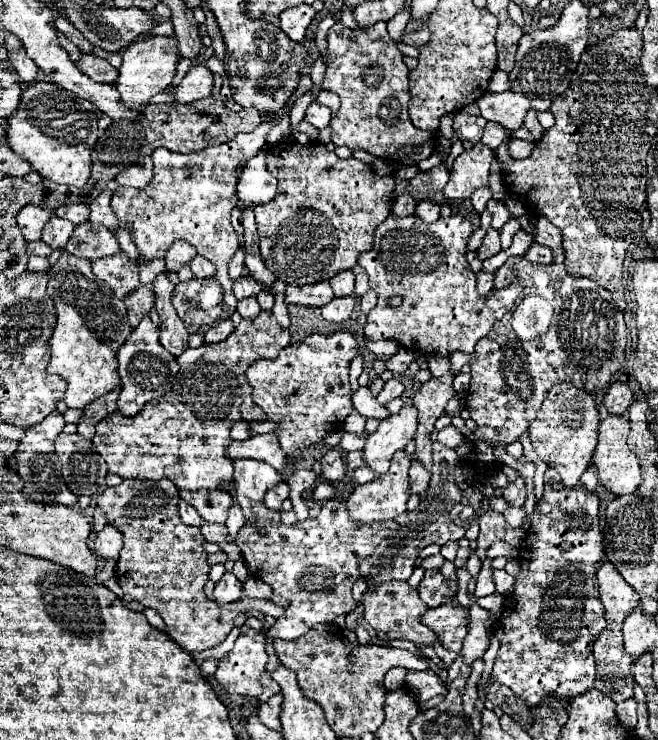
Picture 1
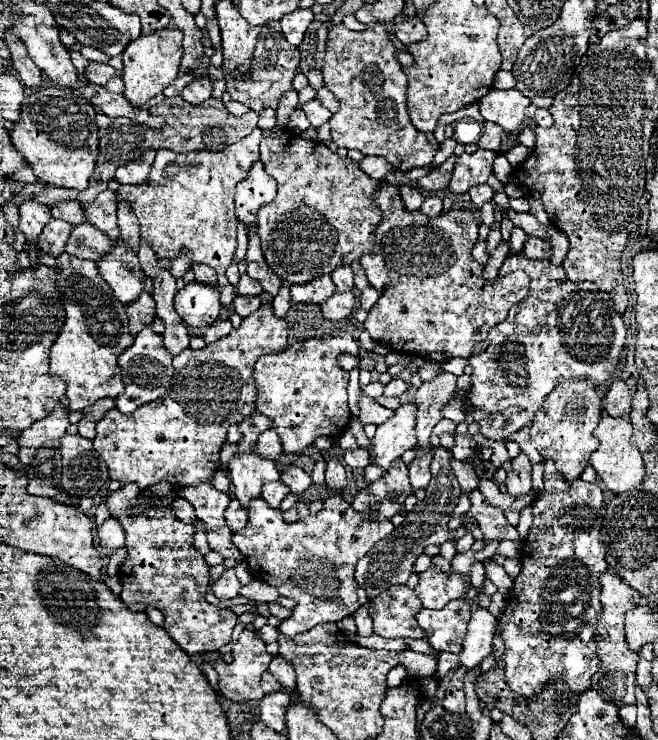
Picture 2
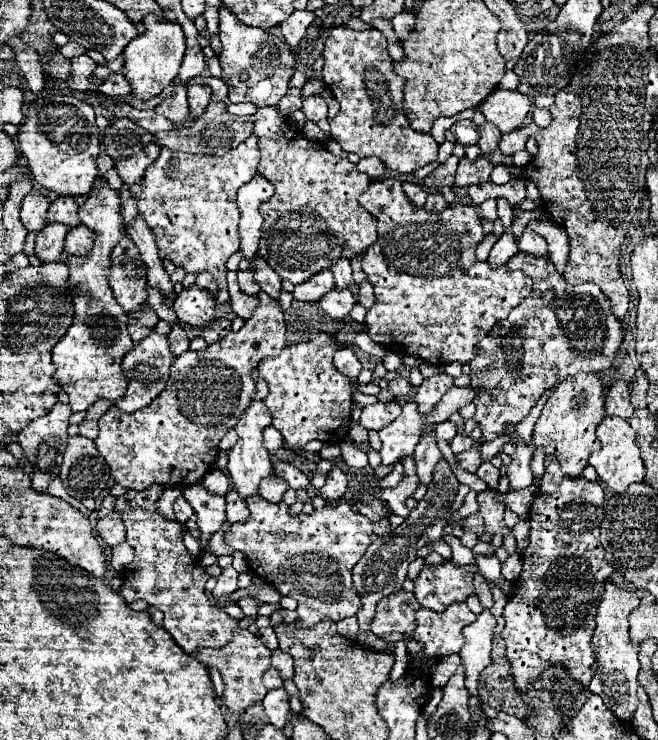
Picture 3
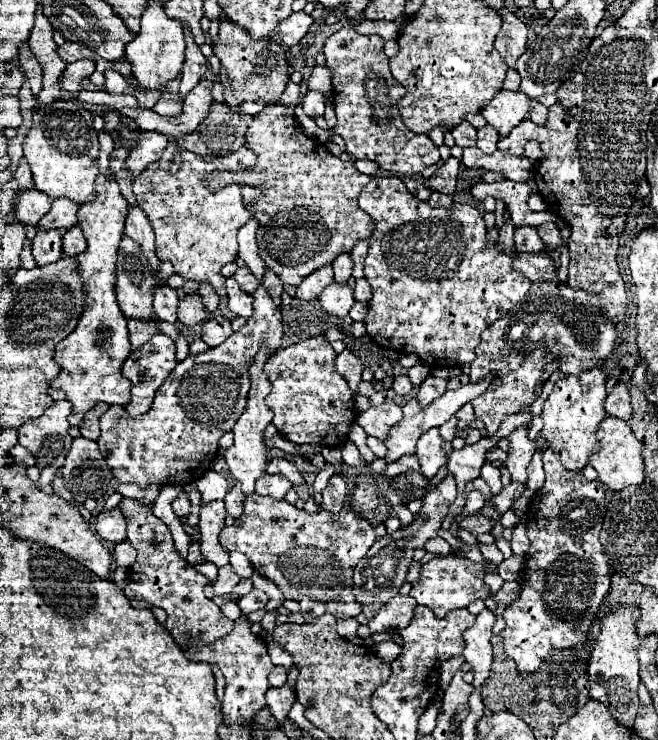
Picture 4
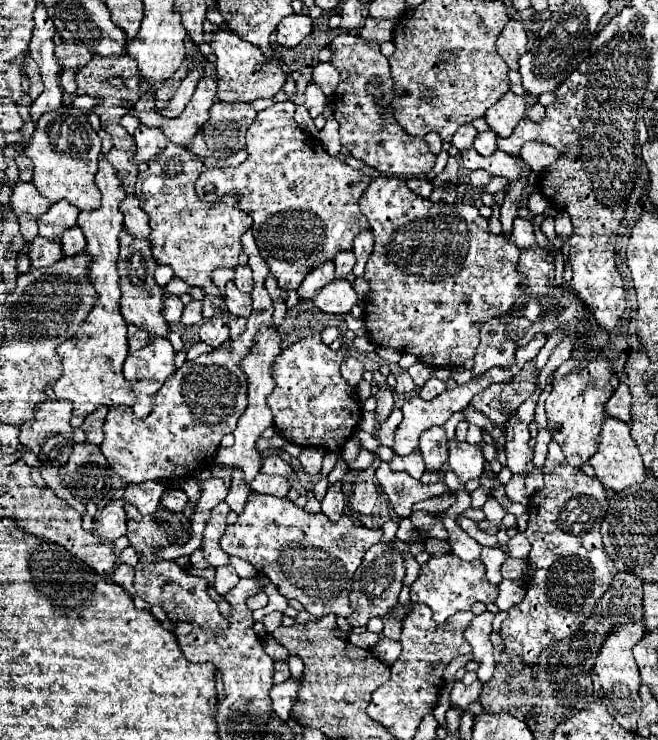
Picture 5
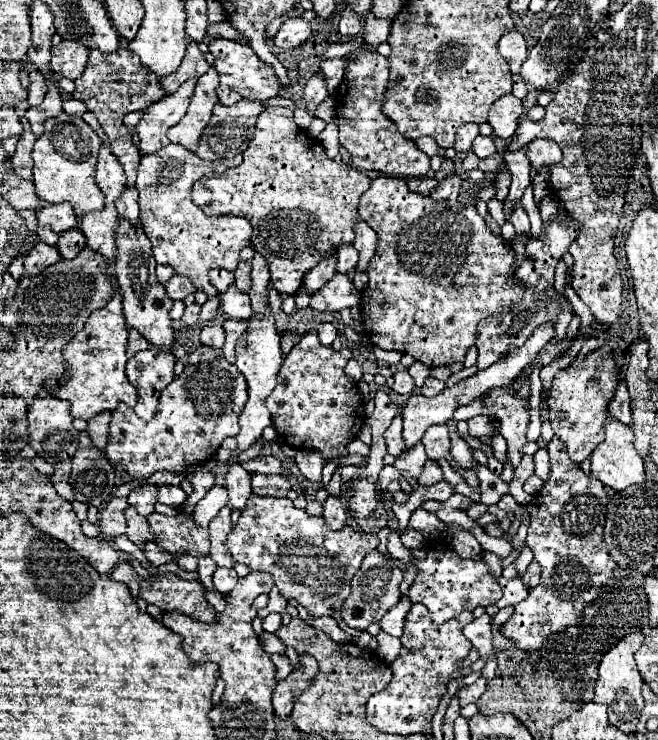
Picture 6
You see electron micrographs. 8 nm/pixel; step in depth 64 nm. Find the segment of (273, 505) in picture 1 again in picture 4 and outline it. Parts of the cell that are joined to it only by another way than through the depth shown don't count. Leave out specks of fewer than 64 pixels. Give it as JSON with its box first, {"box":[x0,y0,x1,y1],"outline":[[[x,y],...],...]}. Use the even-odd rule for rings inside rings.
{"box":[256,474,292,498],"outline":[[[264,474],[260,480],[256,480],[256,492],[264,496],[272,496],[272,498],[284,498],[290,488],[292,484],[284,476]]]}

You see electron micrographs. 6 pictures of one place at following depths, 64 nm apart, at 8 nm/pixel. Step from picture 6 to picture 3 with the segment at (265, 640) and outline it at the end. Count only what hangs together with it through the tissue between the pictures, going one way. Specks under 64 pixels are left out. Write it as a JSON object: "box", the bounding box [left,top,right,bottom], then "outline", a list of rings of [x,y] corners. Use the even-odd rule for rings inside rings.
{"box":[272,650,294,680],"outline":[[[274,650],[272,652],[272,668],[278,668],[284,680],[294,676],[294,660],[292,660],[292,656],[288,656],[282,650]]]}

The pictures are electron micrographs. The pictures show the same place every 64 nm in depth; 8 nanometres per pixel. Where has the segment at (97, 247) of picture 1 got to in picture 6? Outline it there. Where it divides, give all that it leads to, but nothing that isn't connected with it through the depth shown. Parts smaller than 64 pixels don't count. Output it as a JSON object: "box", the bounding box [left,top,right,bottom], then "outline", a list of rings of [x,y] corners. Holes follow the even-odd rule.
{"box":[56,228,86,260],"outline":[[[72,228],[72,230],[66,230],[60,234],[56,248],[64,260],[72,260],[78,256],[78,252],[84,248],[84,244],[86,244],[84,234],[78,228]]]}

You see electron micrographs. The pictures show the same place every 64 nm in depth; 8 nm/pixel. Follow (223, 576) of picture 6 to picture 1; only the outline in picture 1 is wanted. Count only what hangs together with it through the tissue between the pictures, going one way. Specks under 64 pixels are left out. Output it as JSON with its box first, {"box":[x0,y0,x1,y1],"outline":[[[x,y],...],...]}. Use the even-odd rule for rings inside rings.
{"box":[214,572,242,604],"outline":[[[226,572],[220,582],[214,586],[214,598],[218,604],[228,604],[228,602],[236,602],[240,600],[242,594],[242,584],[236,580],[236,576],[232,572]]]}

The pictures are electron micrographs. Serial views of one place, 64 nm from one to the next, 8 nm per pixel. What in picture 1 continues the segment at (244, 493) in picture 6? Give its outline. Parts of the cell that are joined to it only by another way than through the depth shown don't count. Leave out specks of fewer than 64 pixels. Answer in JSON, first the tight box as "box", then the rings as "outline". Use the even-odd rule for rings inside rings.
{"box":[226,502,246,542],"outline":[[[234,502],[234,504],[230,506],[230,510],[228,510],[228,520],[226,520],[226,528],[228,528],[228,532],[230,532],[228,540],[232,540],[232,542],[234,542],[234,538],[236,538],[238,530],[240,530],[244,524],[246,524],[246,518],[244,518],[244,514],[242,514],[240,506]]]}

